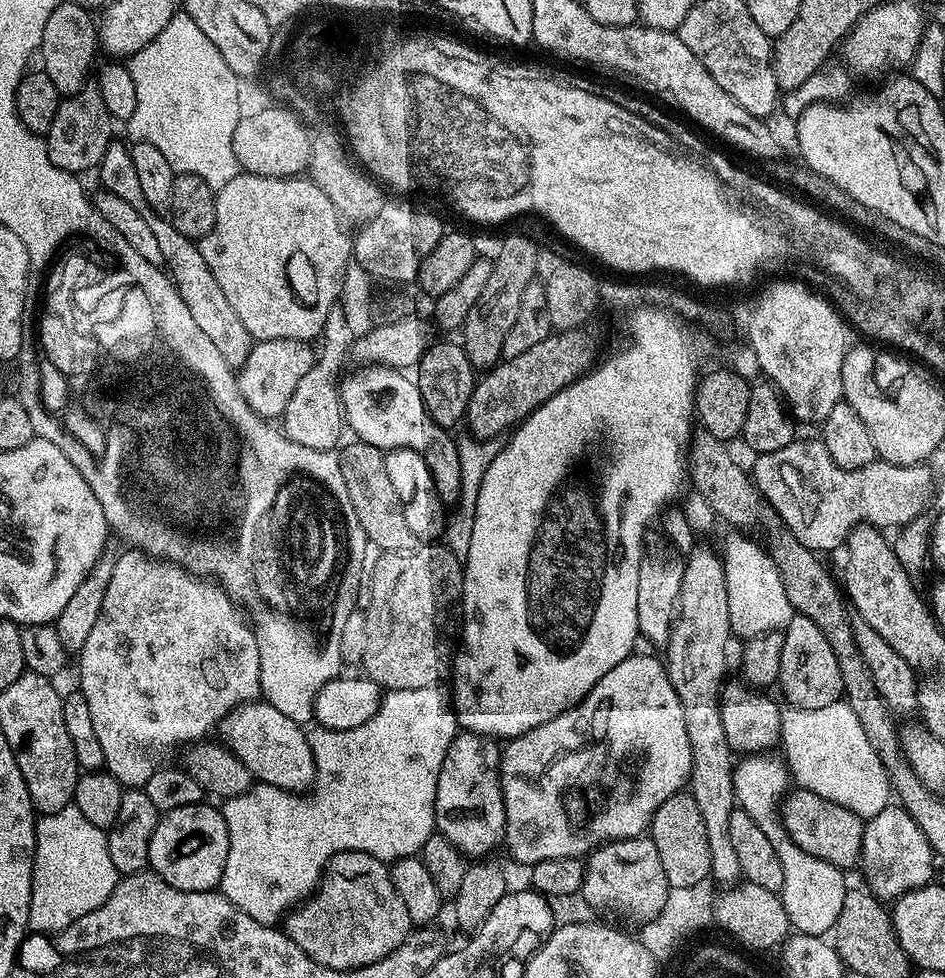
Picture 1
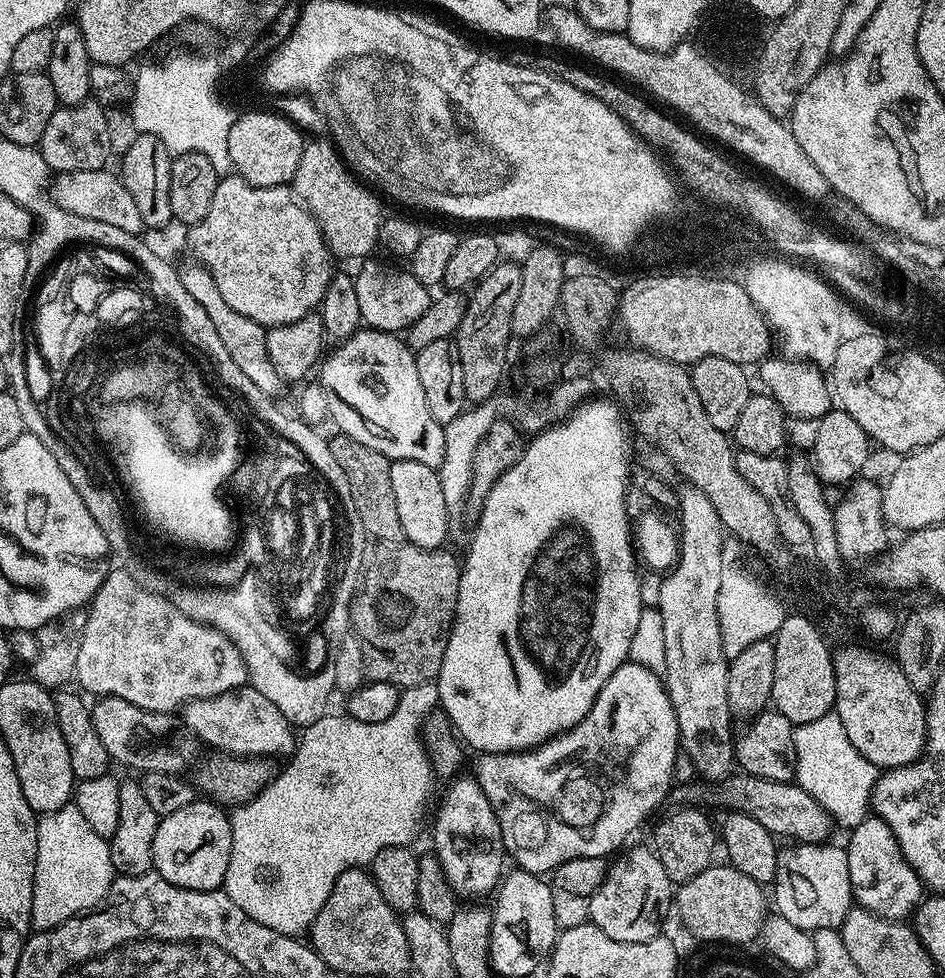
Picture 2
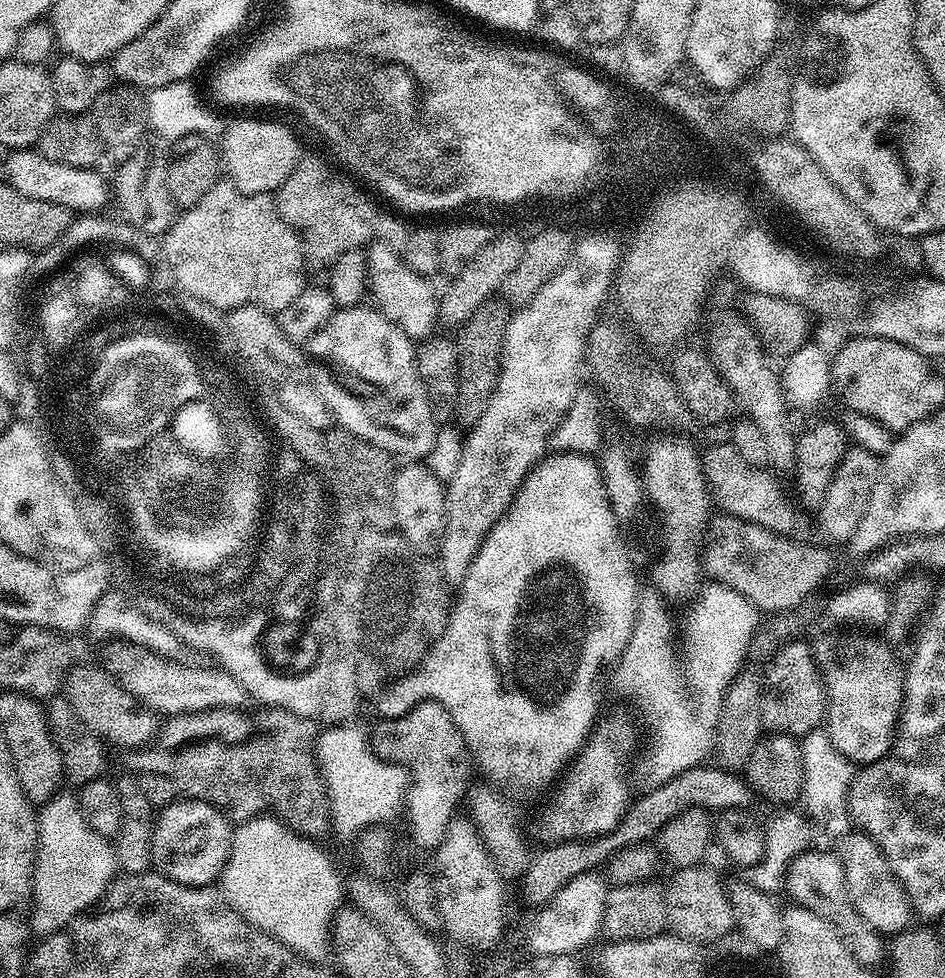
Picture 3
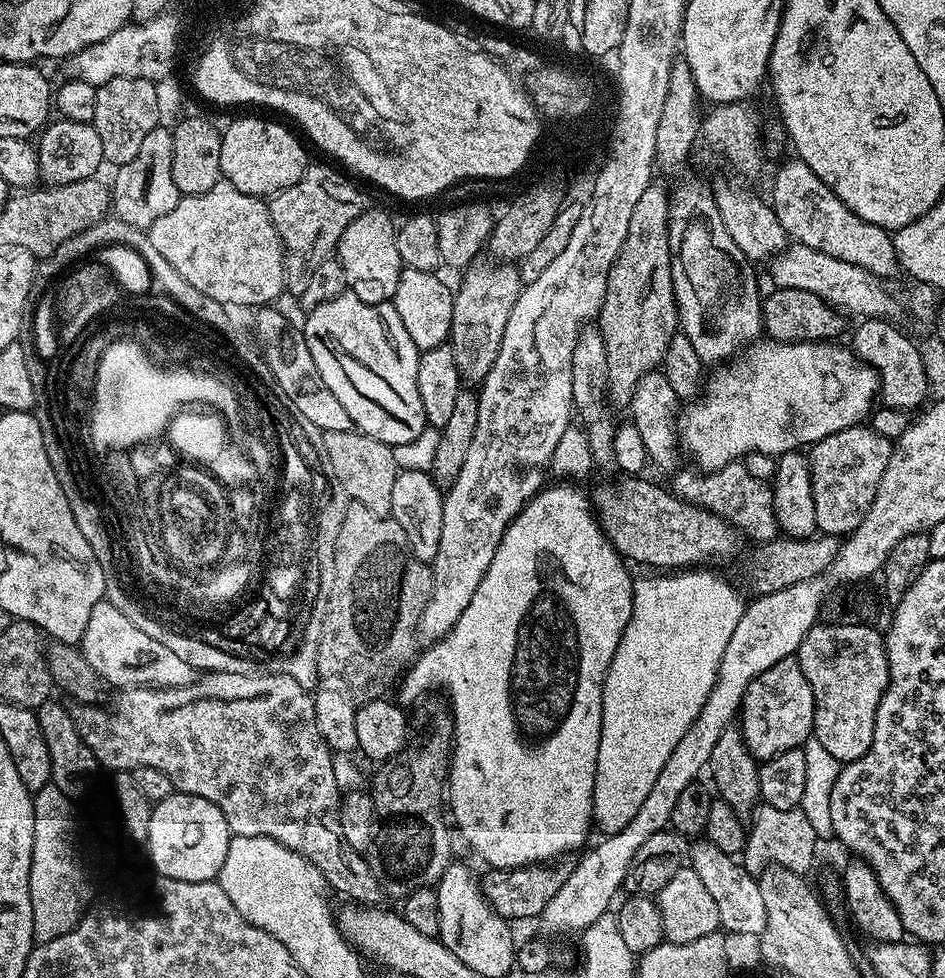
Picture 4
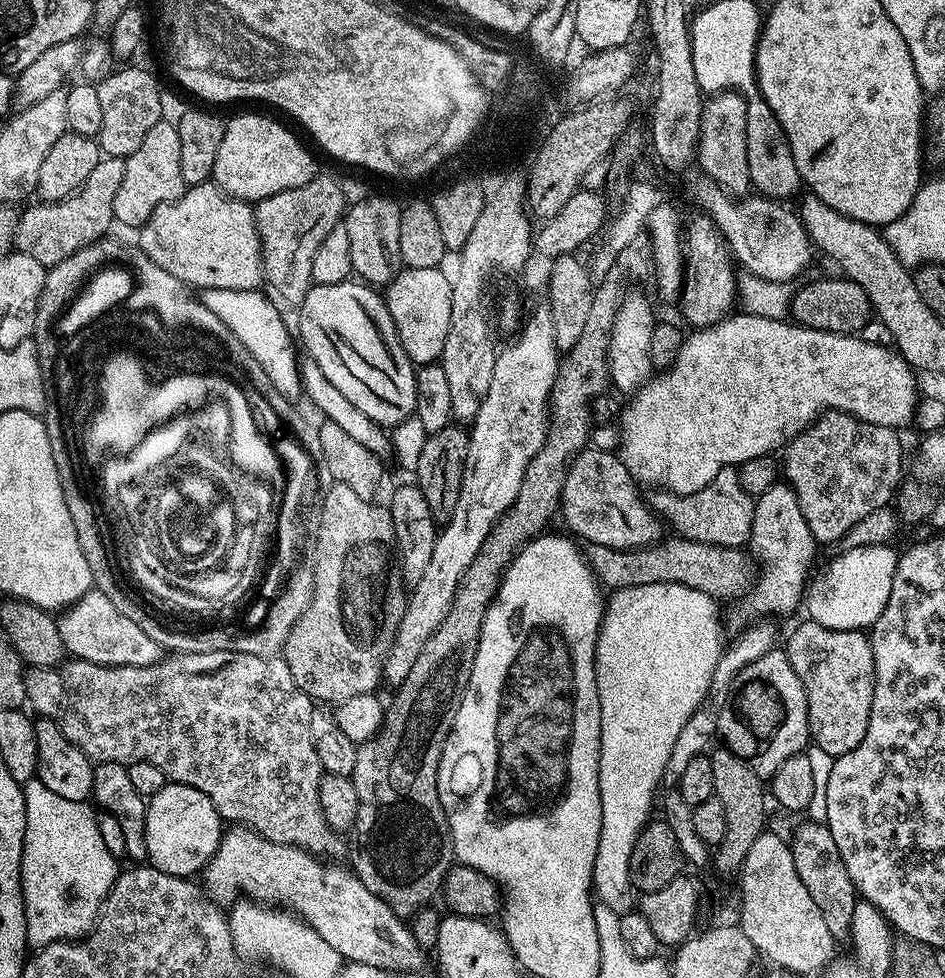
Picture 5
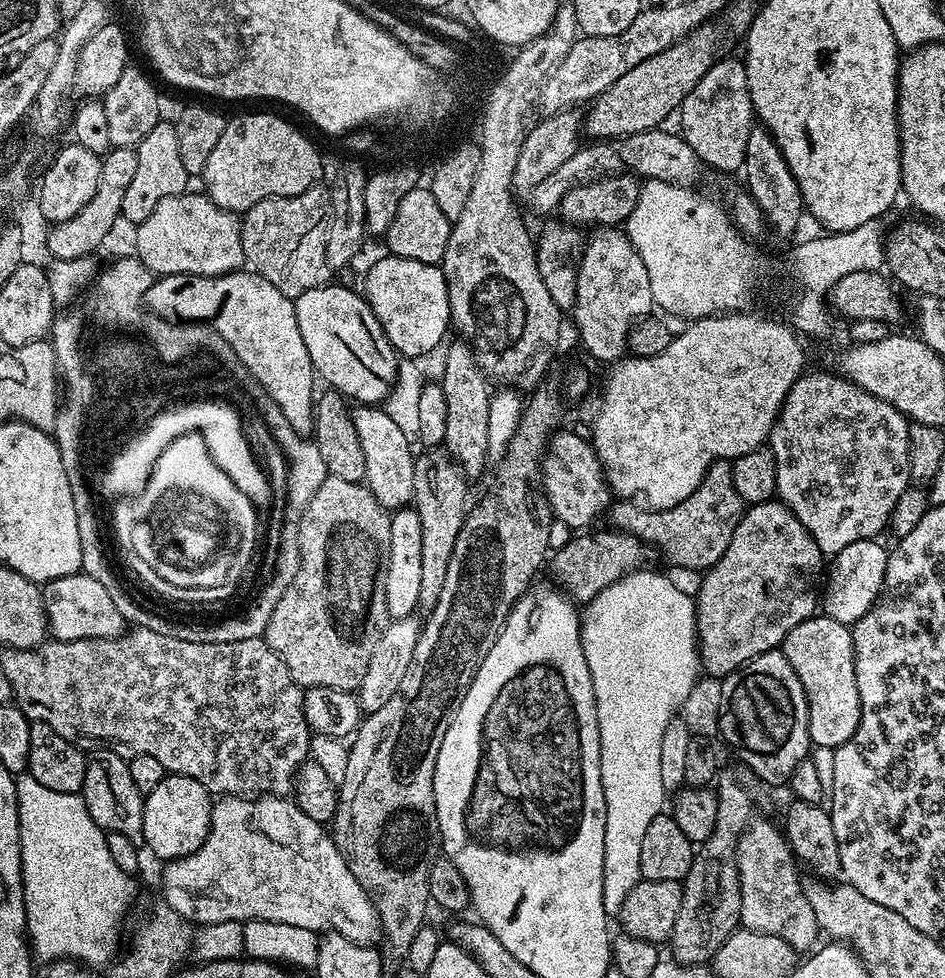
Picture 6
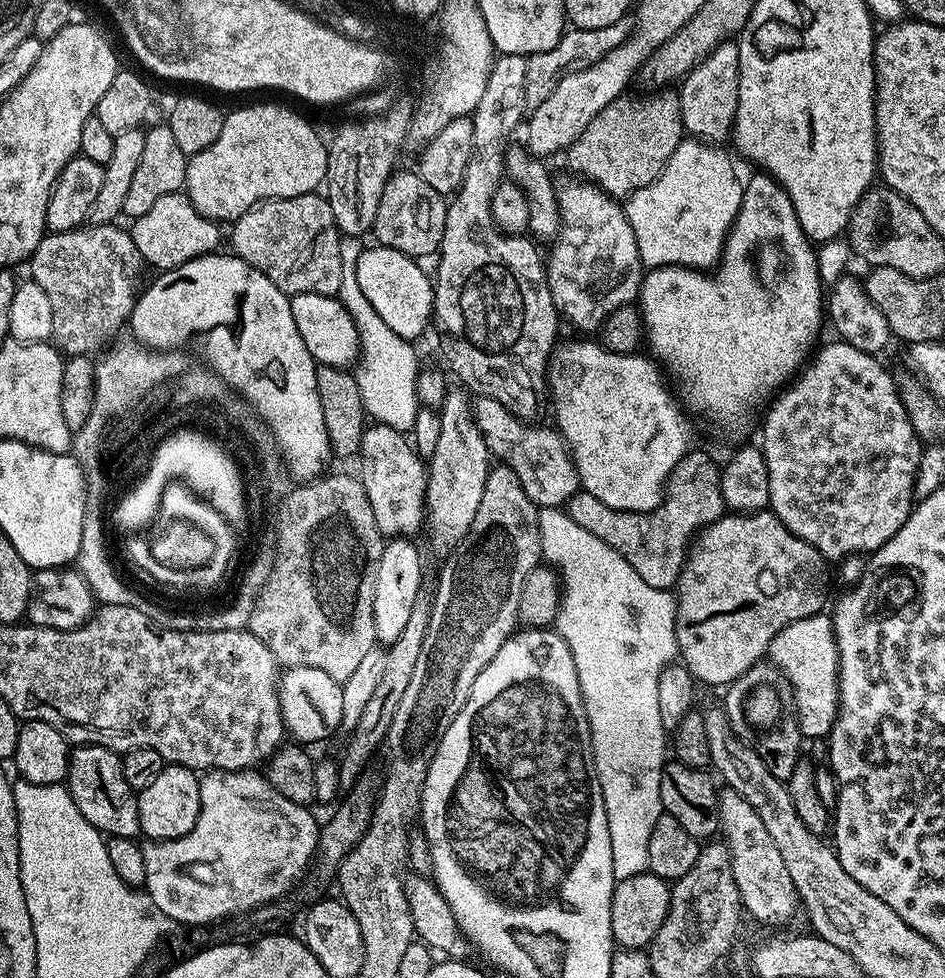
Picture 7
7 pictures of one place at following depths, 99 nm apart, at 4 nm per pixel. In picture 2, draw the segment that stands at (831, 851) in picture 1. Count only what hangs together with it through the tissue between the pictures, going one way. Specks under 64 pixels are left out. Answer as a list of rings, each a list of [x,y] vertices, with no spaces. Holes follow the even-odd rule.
[[[732,774],[728,779],[719,781],[718,788],[720,788],[720,800],[725,804],[725,809],[750,814],[750,818],[762,822],[762,826],[766,826],[766,830],[770,830],[777,838],[792,836],[788,838],[802,844],[822,844],[834,831],[832,816],[826,814],[826,810],[822,810],[822,806],[818,806],[818,802],[814,802],[814,798],[810,798],[810,794],[806,794],[806,790],[802,790],[795,782],[774,782],[747,774]]]

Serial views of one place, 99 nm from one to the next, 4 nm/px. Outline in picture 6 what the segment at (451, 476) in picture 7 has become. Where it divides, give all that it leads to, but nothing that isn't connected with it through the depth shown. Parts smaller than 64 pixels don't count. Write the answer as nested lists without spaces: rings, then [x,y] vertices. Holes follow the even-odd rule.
[[[449,343],[444,356],[444,377],[439,377],[442,390],[446,390],[446,438],[443,447],[469,477],[476,476],[490,460],[488,455],[488,430],[490,428],[490,402],[493,393],[488,392],[489,377],[478,366],[471,347],[467,343]]]

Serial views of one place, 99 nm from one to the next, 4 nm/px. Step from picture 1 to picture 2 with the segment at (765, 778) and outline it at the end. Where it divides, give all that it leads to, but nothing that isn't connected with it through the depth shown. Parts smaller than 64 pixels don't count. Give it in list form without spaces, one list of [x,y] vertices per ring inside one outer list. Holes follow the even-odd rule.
[[[832,842],[822,844],[789,843],[788,849],[778,851],[776,867],[775,911],[786,922],[805,930],[817,928],[839,929],[846,914],[854,906],[850,886],[848,853],[843,847],[835,848]]]

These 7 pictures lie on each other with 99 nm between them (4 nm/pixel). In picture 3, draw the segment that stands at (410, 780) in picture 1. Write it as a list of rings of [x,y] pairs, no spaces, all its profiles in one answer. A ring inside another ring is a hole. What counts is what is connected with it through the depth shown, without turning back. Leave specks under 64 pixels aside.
[[[356,722],[342,723],[339,726],[328,726],[319,733],[316,742],[316,763],[324,773],[324,784],[328,787],[328,803],[332,805],[332,828],[342,835],[355,838],[365,828],[387,825],[396,815],[401,815],[406,804],[406,793],[410,788],[410,773],[403,764],[392,764],[389,760],[378,758],[372,749],[370,736],[363,732]],[[275,815],[255,816],[233,831],[232,849],[218,877],[218,887],[229,906],[242,914],[250,926],[270,934],[304,960],[324,962],[332,951],[332,917],[342,907],[346,888],[331,854],[316,844],[315,839],[301,836]]]

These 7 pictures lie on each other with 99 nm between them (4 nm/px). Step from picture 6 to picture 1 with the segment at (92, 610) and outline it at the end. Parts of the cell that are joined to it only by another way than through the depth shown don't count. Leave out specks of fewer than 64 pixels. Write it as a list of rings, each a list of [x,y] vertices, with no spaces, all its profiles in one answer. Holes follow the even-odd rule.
[[[257,698],[248,704],[239,704],[234,711],[220,723],[218,729],[223,743],[228,747],[238,759],[249,768],[250,774],[259,783],[278,786],[287,792],[307,793],[316,782],[316,763],[312,747],[308,741],[309,733],[305,731],[301,724],[294,722],[294,718],[286,718],[279,710],[274,710],[268,701]]]

